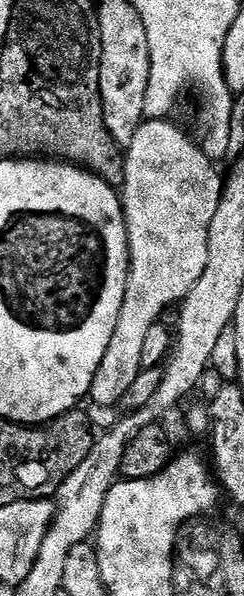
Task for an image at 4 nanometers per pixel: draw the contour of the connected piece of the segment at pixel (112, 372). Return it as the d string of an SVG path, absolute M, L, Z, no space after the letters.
M170 119L148 120L140 124L137 134L133 134L133 142L126 145L125 178L121 189L123 213L129 234L129 250L131 265L129 266L129 282L125 286L125 302L121 302L121 314L117 314L117 330L113 330L113 339L109 341L109 350L105 350L105 358L101 358L101 366L97 366L97 374L93 374L93 386L89 393L90 403L100 404L103 408L115 408L125 396L129 386L137 374L143 371L141 366L141 346L145 346L145 338L149 338L149 330L160 323L163 311L170 304L178 305L193 286L197 286L197 278L205 274L205 266L209 262L209 226L213 222L213 214L217 214L217 206L223 197L224 177L219 177L216 161L209 159L199 149L198 143L191 140Z

